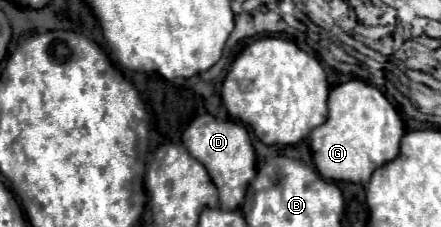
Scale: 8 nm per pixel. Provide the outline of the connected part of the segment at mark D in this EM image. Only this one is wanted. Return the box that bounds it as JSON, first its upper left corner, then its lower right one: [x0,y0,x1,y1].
[182,114,256,210]

